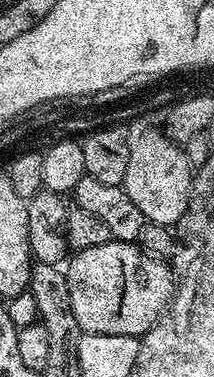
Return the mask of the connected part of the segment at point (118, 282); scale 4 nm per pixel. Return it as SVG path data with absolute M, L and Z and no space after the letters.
M116 239L103 247L78 249L65 273L71 311L81 333L140 338L161 318L173 300L175 273L164 260L149 257L140 245Z

